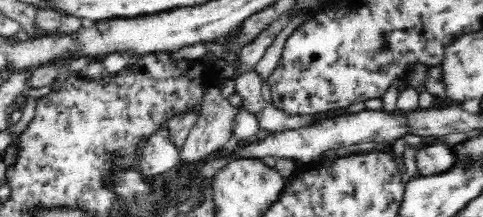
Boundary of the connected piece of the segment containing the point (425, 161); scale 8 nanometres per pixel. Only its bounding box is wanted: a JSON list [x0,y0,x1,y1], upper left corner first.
[416,140,458,175]

